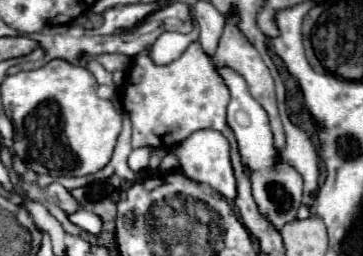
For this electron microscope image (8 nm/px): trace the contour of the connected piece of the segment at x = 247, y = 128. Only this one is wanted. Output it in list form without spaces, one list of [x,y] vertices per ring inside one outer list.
[[[221,68],[221,78],[225,80],[225,84],[231,90],[227,122],[237,136],[241,158],[245,158],[245,166],[249,166],[249,172],[253,174],[253,178],[251,178],[253,198],[257,198],[261,214],[265,214],[273,222],[273,226],[277,226],[277,230],[281,230],[283,224],[287,224],[289,220],[295,220],[297,208],[301,206],[301,192],[303,192],[301,176],[295,170],[289,170],[287,162],[279,160],[279,154],[273,146],[273,134],[269,130],[269,118],[267,118],[265,110],[261,110],[257,100],[249,94],[245,80],[229,68]]]

